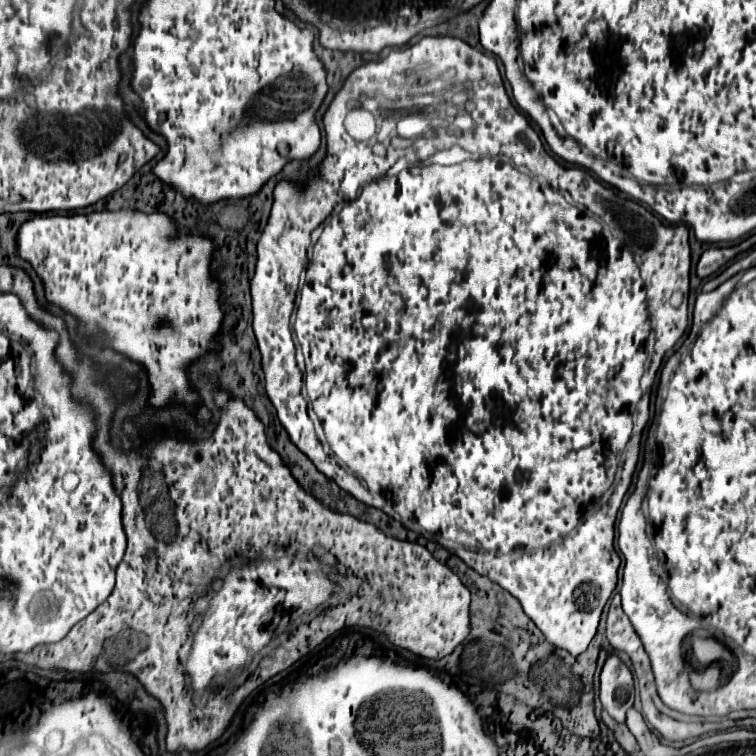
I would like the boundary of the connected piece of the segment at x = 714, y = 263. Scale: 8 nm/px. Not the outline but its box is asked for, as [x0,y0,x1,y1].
[696,246,742,280]

